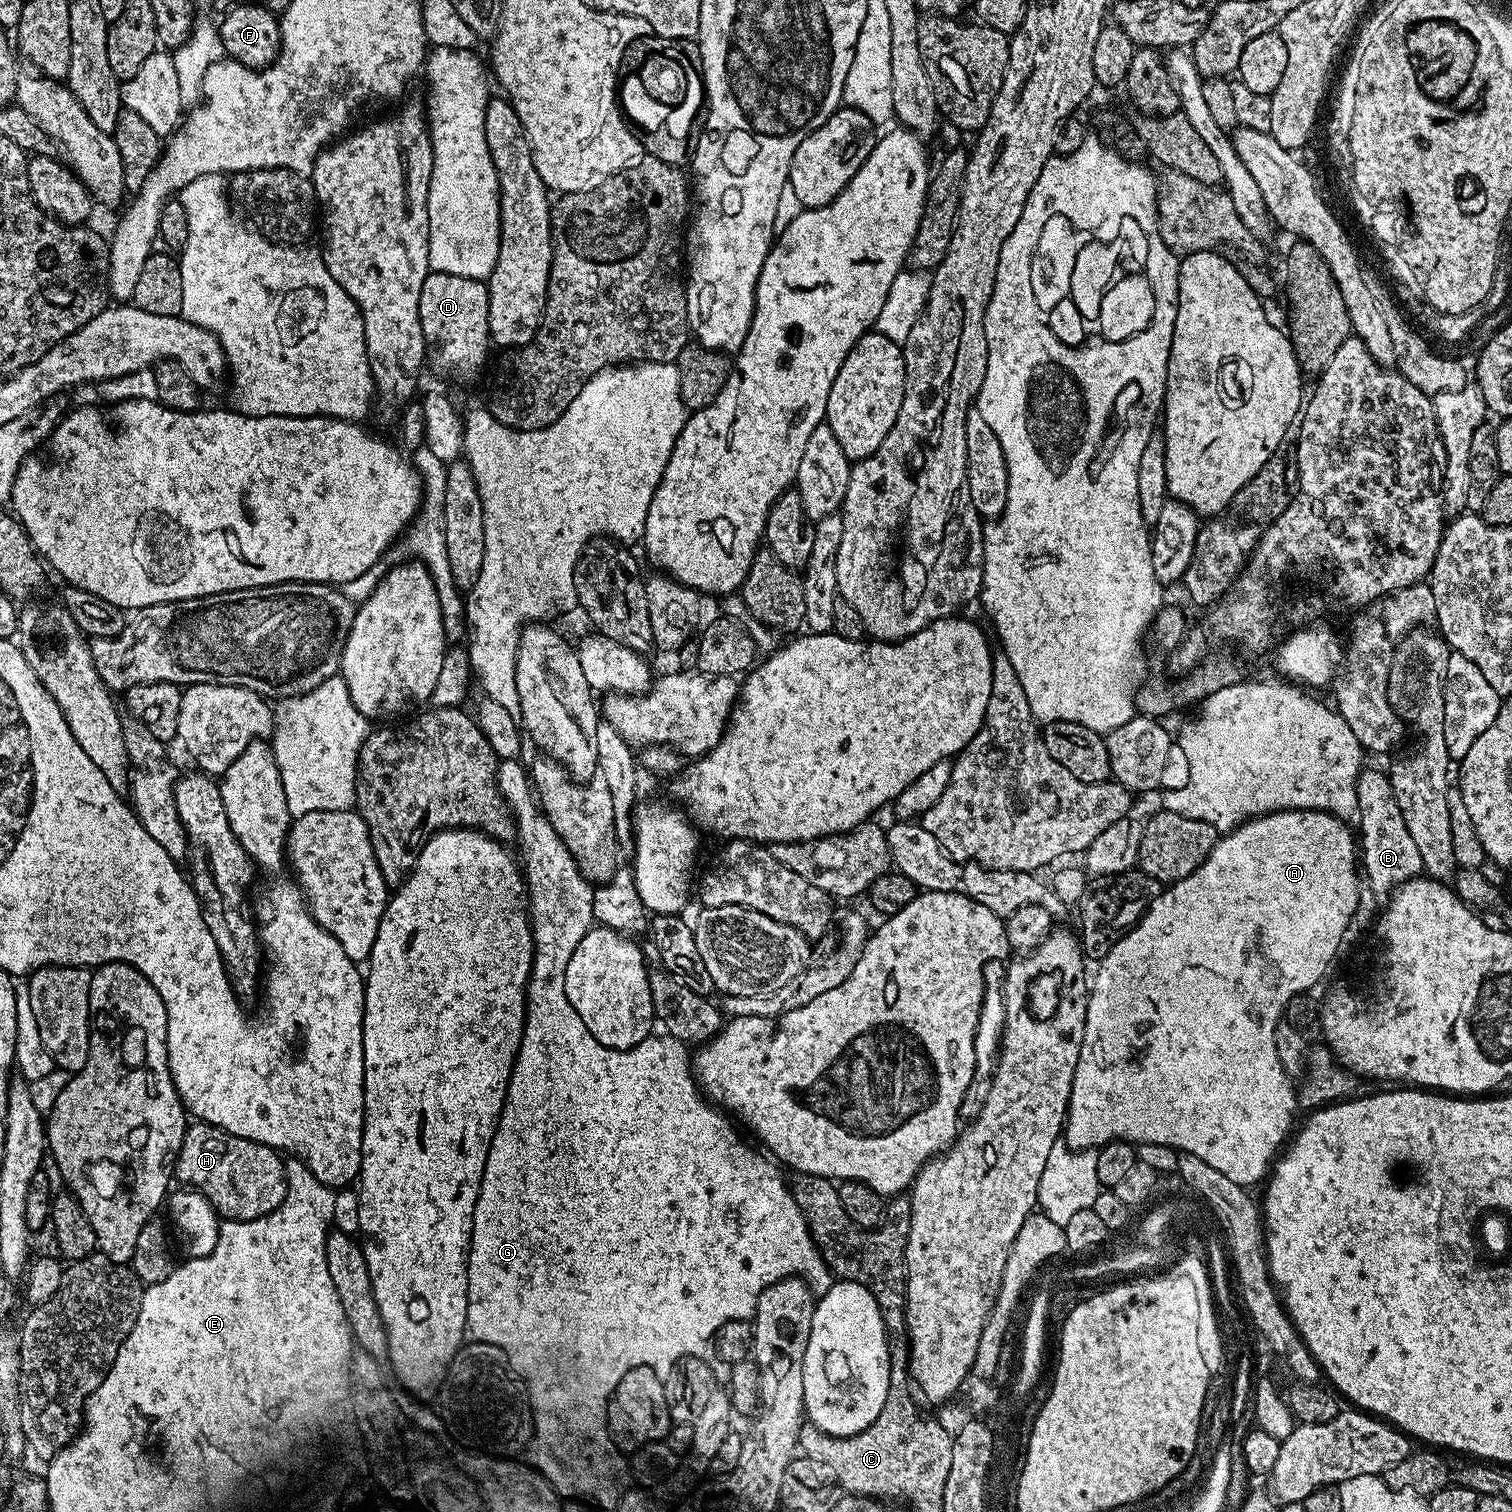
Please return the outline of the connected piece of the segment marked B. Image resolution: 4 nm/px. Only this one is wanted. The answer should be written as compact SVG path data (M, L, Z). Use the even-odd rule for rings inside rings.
M1365 767L1358 778L1356 789L1360 811L1358 848L1362 853L1362 872L1366 879L1366 888L1376 896L1388 898L1407 880L1415 880L1424 872L1422 853L1410 836L1410 830L1406 828L1406 818L1402 818L1402 810L1398 810L1392 783L1383 771L1380 773L1376 768Z

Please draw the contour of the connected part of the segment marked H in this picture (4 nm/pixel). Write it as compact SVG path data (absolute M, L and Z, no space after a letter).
M192 1122L184 1129L182 1146L174 1161L174 1176L175 1179L177 1176L181 1180L181 1185L201 1192L224 1220L253 1220L263 1216L265 1212L272 1211L283 1200L284 1193L288 1190L284 1166L285 1161L275 1148L246 1138L238 1138L213 1124Z

